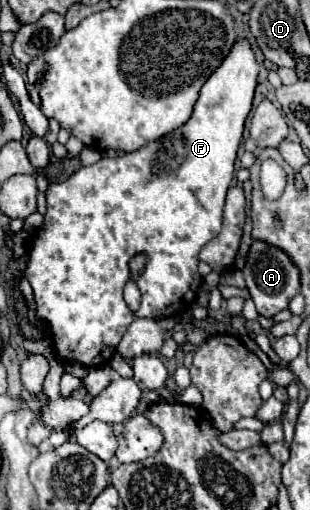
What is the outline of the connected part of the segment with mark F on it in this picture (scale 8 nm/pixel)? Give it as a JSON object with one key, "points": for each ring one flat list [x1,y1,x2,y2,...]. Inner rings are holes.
{"points":[[238,40,234,50,226,56,226,62,222,62,202,86,194,112,184,126,136,152,102,158,92,166,82,166,66,182,48,182,48,210,38,232,30,236,26,278,34,290,36,316,50,324,54,348,62,362,74,360,86,368,106,366,134,318,168,318,190,308,196,300,202,282,198,274,198,252,222,230,224,196,234,178,236,150,242,140,244,120,252,106,256,76,258,64,254,52,246,40],[206,202,210,206,218,202,220,208,206,208],[136,252,148,252,148,264,136,282,142,302,140,308,132,312,122,298,122,290,130,278,128,260]]}

